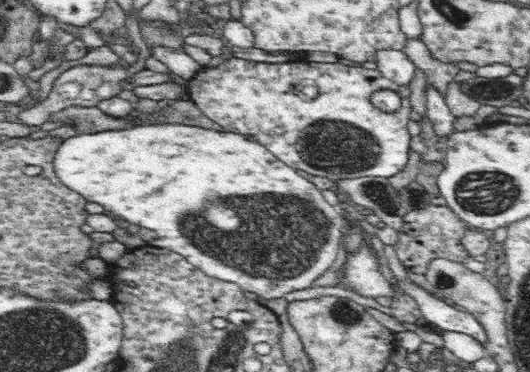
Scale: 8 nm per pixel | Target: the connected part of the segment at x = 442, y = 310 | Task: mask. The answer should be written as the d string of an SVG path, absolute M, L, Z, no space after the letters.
M397 280L397 285L406 294L410 294L418 307L422 311L423 324L433 324L434 326L450 332L460 332L480 342L480 345L487 344L487 335L476 318L472 314L460 312L460 310L449 306L440 296L428 292L426 288L405 280Z

